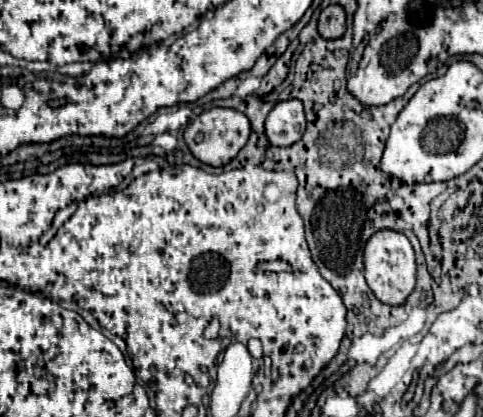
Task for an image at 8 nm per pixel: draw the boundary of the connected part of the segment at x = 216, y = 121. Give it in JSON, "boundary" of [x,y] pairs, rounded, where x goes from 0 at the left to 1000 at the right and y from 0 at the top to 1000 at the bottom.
{"boundary":[[[437,259],[391,293],[379,321],[379,336],[408,384],[453,403],[453,398],[466,398],[474,384],[482,384],[482,374],[491,374],[491,365],[516,336],[516,317],[520,317],[520,302],[507,273],[478,259]]]}

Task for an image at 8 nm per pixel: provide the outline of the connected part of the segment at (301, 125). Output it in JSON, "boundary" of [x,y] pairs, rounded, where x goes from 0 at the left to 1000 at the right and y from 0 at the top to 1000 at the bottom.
{"boundary":[[[586,240],[565,254],[549,288],[549,317],[565,350],[602,350],[631,317],[631,269],[623,240]]]}

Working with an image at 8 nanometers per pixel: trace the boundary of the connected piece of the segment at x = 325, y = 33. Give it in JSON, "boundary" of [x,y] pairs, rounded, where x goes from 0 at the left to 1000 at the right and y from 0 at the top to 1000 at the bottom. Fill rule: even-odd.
{"boundary":[[[698,10],[669,19],[660,38],[660,82],[677,96],[706,91],[714,77],[714,24]]]}

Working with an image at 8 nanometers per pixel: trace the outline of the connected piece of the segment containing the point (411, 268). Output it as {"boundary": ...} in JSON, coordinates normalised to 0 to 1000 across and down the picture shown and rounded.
{"boundary":[[[781,552],[760,576],[760,590],[752,604],[752,628],[760,628],[760,657],[764,657],[764,671],[758,676],[789,724],[822,734],[822,729],[834,729],[839,715],[855,700],[855,691],[859,691],[859,604],[839,561],[818,556],[818,552]]]}

